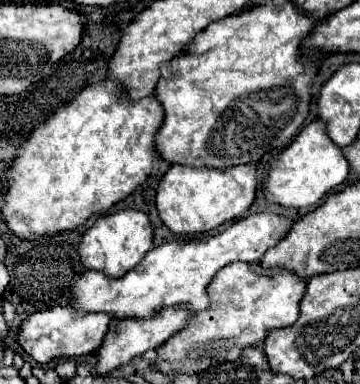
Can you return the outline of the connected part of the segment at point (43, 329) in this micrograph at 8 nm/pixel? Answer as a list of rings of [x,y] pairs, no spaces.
[[[71,305],[51,307],[45,311],[33,313],[29,319],[23,321],[19,343],[37,363],[49,363],[51,359],[57,359],[57,357],[79,357],[79,355],[95,353],[101,347],[111,321],[113,321],[113,315],[109,313],[85,313],[83,315]]]

